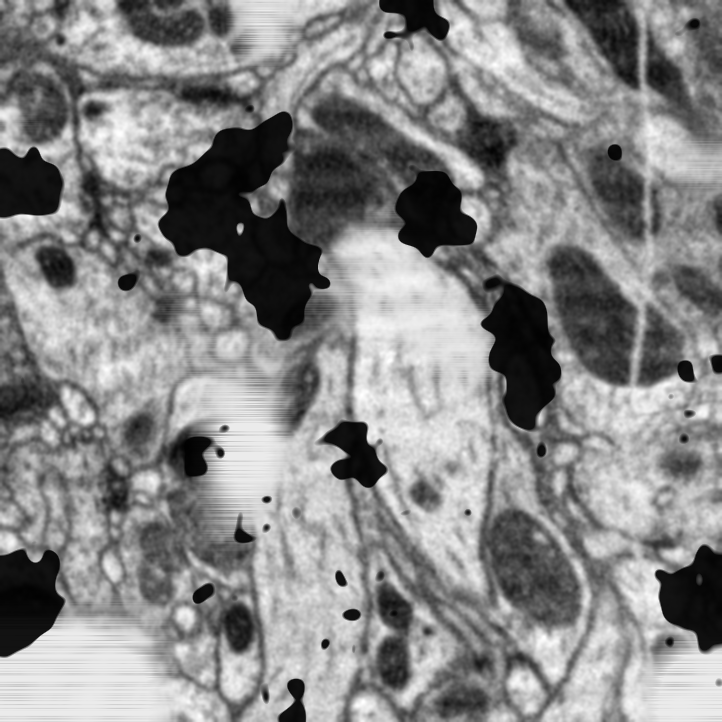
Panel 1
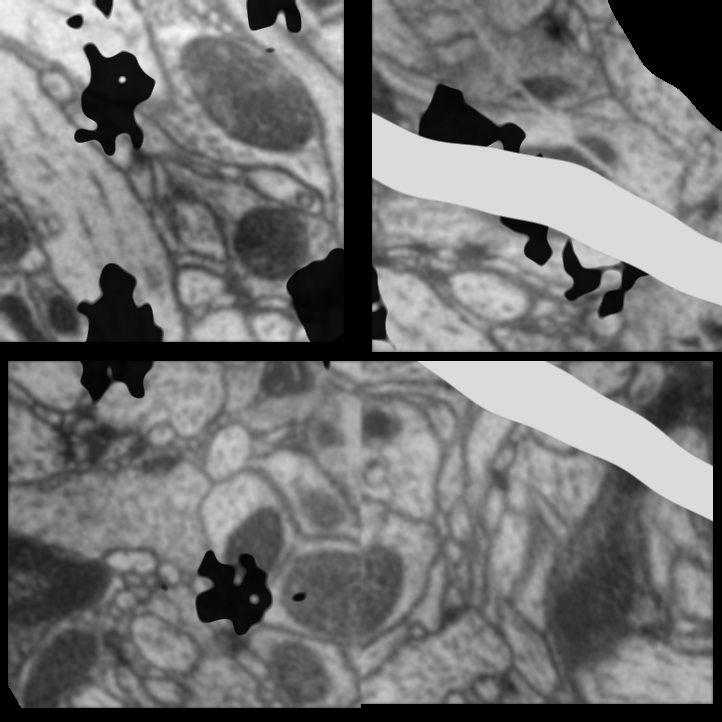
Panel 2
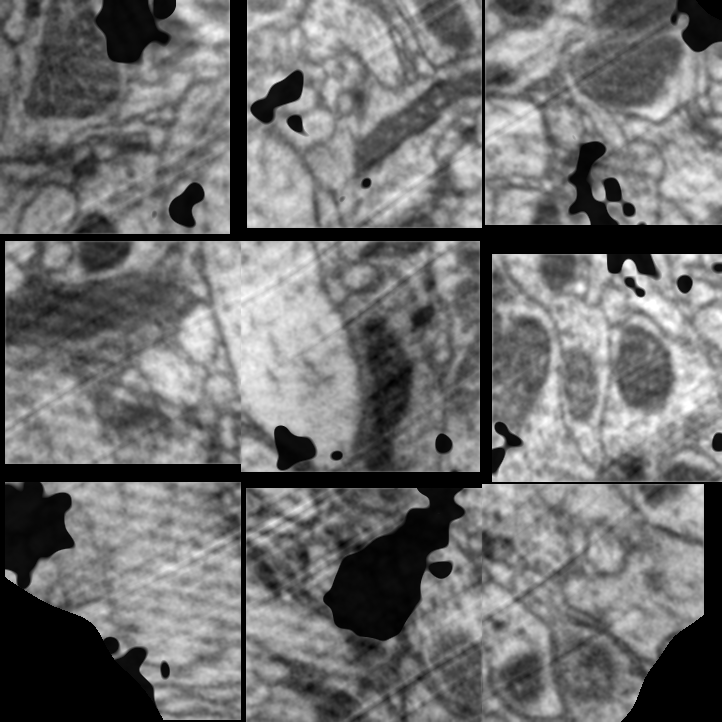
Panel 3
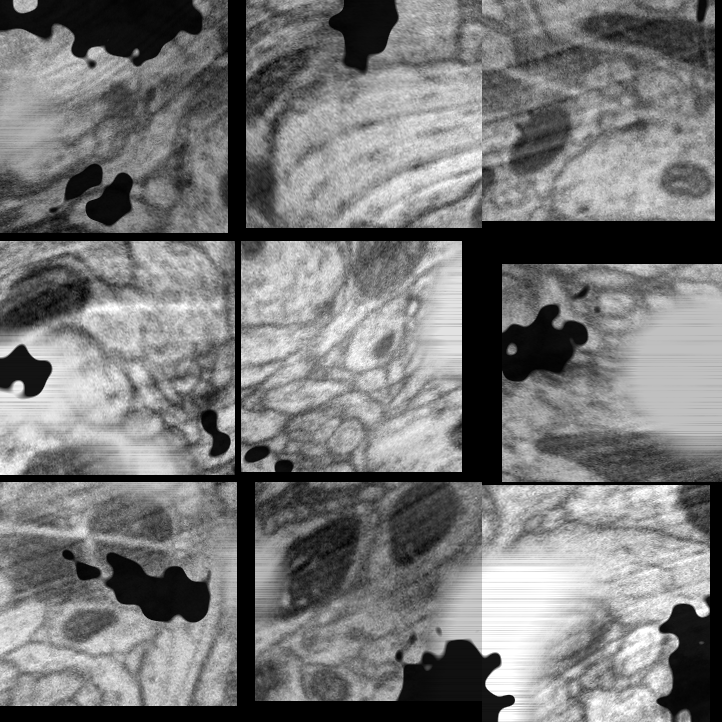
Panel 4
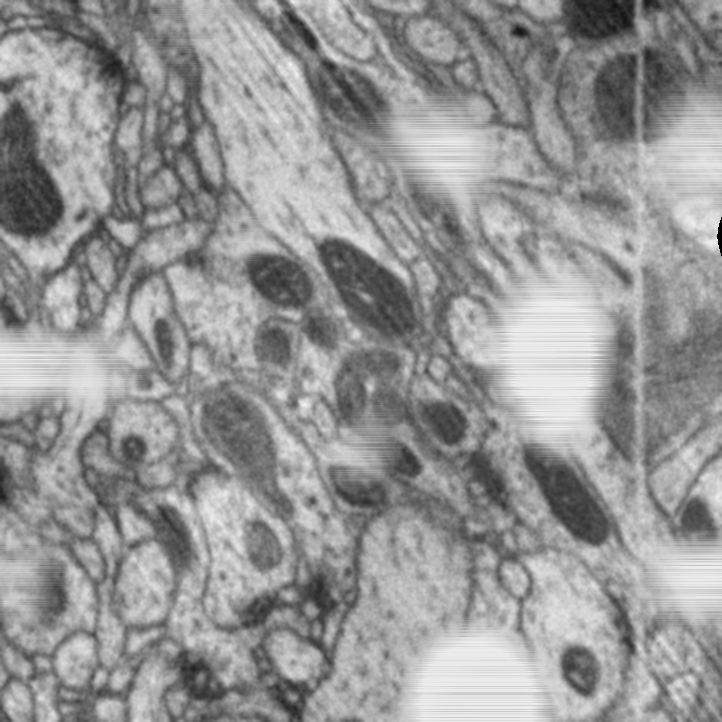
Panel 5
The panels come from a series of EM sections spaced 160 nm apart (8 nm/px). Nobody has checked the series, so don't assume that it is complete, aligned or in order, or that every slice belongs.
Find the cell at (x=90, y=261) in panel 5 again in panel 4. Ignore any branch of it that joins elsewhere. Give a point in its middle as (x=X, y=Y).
(x=250, y=376)

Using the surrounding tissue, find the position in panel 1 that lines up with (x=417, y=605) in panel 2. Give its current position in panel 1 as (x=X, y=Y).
(x=210, y=78)

